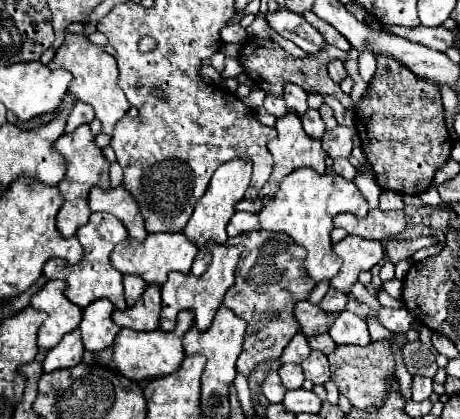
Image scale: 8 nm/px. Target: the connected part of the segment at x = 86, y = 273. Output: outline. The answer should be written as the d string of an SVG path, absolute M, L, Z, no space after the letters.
M92 213L90 221L76 231L76 237L78 237L80 245L84 247L82 261L76 263L74 267L70 267L64 259L50 259L44 265L44 277L46 279L62 279L66 283L66 293L64 293L66 299L72 301L74 305L78 305L80 309L88 307L96 299L106 297L106 299L110 299L114 303L114 307L118 311L126 311L122 273L118 273L110 265L110 253L112 253L112 249L120 241L124 241L128 237L126 227L122 223L118 223L118 219L114 215L110 215L110 213Z

